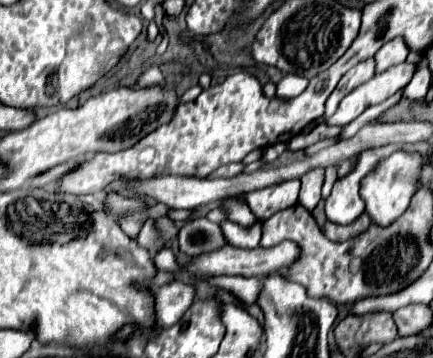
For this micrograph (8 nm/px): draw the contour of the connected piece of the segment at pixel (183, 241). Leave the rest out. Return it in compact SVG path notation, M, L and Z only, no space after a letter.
M194 218L178 232L178 250L182 254L198 256L202 252L216 250L218 246L226 246L226 240L220 228L208 218Z

